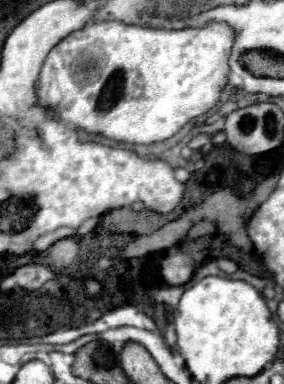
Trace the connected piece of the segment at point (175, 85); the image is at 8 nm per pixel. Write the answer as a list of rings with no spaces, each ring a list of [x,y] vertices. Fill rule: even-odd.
[[[119,20],[103,24],[93,22],[69,34],[49,52],[37,82],[39,104],[45,108],[51,106],[55,116],[65,124],[83,128],[85,132],[103,134],[105,138],[117,142],[153,144],[167,140],[177,134],[187,122],[203,116],[219,102],[221,92],[229,82],[229,56],[235,34],[237,32],[223,22],[209,22],[201,28],[183,30],[125,24]]]

